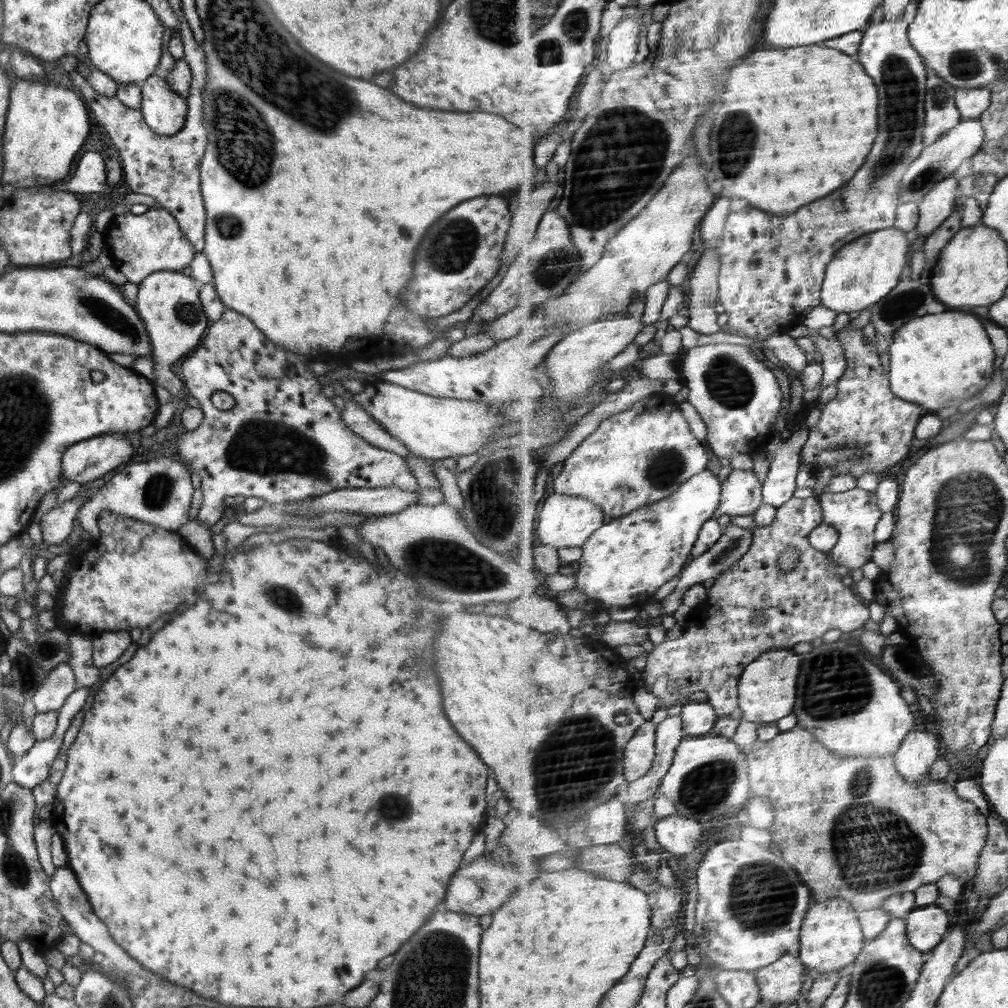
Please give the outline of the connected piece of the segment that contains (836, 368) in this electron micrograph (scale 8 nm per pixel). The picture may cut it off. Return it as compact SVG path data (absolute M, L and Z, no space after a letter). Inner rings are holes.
M820 335L816 339L817 346L823 354L825 375L823 382L826 386L836 384L846 374L849 360L843 340L837 335L831 338Z

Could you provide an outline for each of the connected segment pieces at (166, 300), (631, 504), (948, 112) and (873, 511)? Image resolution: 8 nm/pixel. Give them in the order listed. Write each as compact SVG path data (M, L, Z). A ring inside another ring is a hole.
M180 271L153 272L138 285L136 312L145 324L145 330L149 334L153 348L152 357L155 362L153 383L166 388L174 396L174 401L171 403L159 405L156 420L153 423L156 429L171 425L173 416L176 414L178 400L188 395L185 384L171 371L171 367L183 360L188 352L195 350L200 344L204 330L208 328L209 318L205 315L199 299L202 285Z
M664 391L658 392L641 400L636 406L633 406L630 410L623 412L622 414L614 415L612 418L605 420L601 424L601 427L592 435L588 440L582 443L582 446L578 450L574 451L574 454L565 462L563 471L553 479L551 484L551 492L555 492L560 495L568 496L580 496L586 499L590 499L596 504L602 505L605 509L605 514L612 516L612 518L620 518L632 514L632 512L641 511L642 508L648 507L650 504L661 503L662 500L669 499L670 496L674 496L676 492L681 491L682 484L686 484L688 480L693 479L693 476L700 475L701 472L708 470L708 464L710 464L710 452L708 448L704 446L702 440L698 440L686 420L686 416L682 414L682 410L678 403L672 400L672 395L665 393Z
M929 68L929 91L927 92L927 123L925 130L926 148L938 143L964 119L957 105L957 92L953 84L940 78Z
M862 488L842 493L822 493L820 498L825 513L825 523L833 525L841 534L837 547L831 552L833 558L851 571L863 569L873 563L876 550L877 527L885 515L881 510L877 492L870 492Z

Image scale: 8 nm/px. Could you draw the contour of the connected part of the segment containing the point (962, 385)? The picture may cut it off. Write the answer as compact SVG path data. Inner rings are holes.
M930 314L903 326L890 346L891 384L904 400L926 407L929 412L957 408L982 394L996 372L996 350L986 326L972 314Z

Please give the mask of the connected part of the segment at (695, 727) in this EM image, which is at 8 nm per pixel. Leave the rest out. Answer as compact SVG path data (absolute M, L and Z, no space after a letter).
M710 701L687 702L684 705L682 716L684 732L692 736L711 734L720 719L717 709Z

